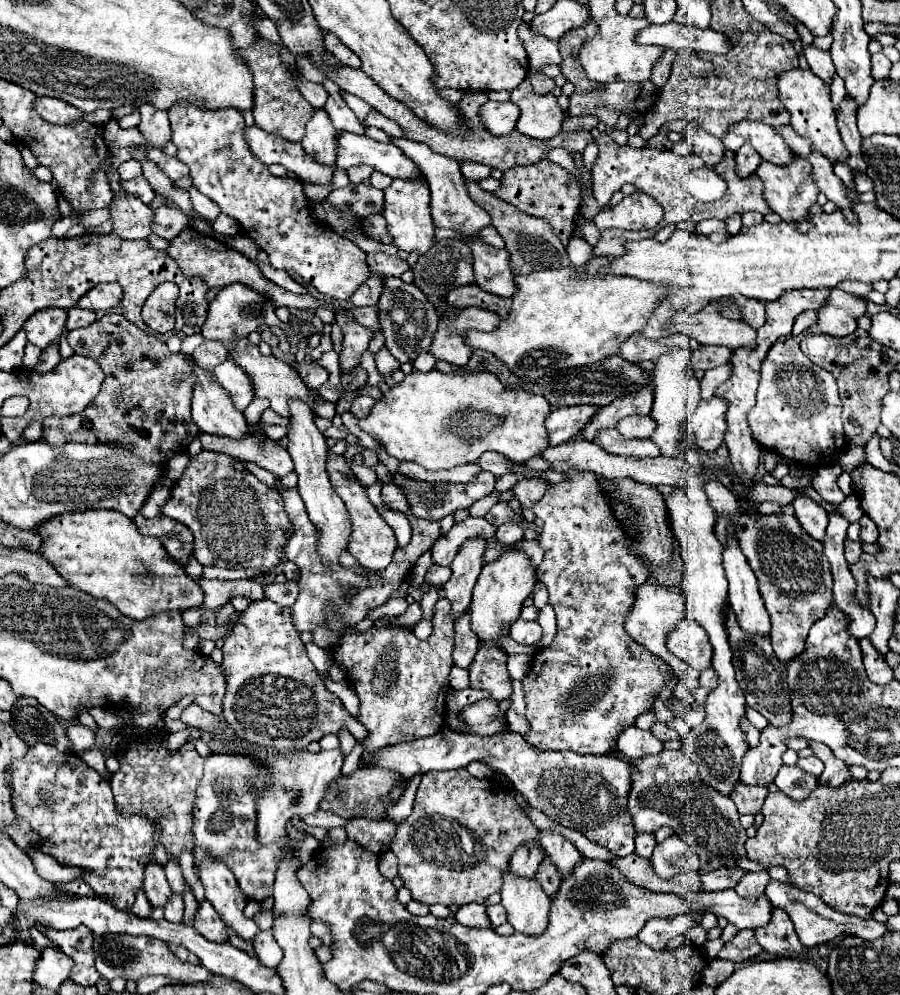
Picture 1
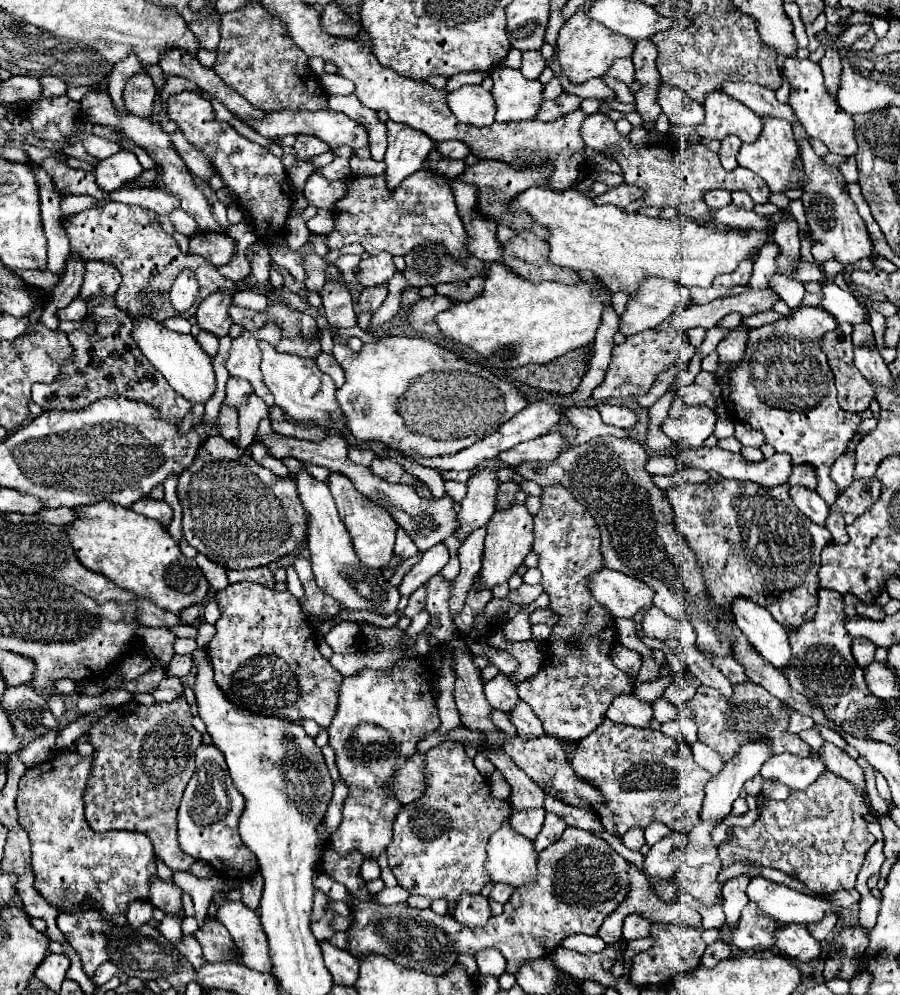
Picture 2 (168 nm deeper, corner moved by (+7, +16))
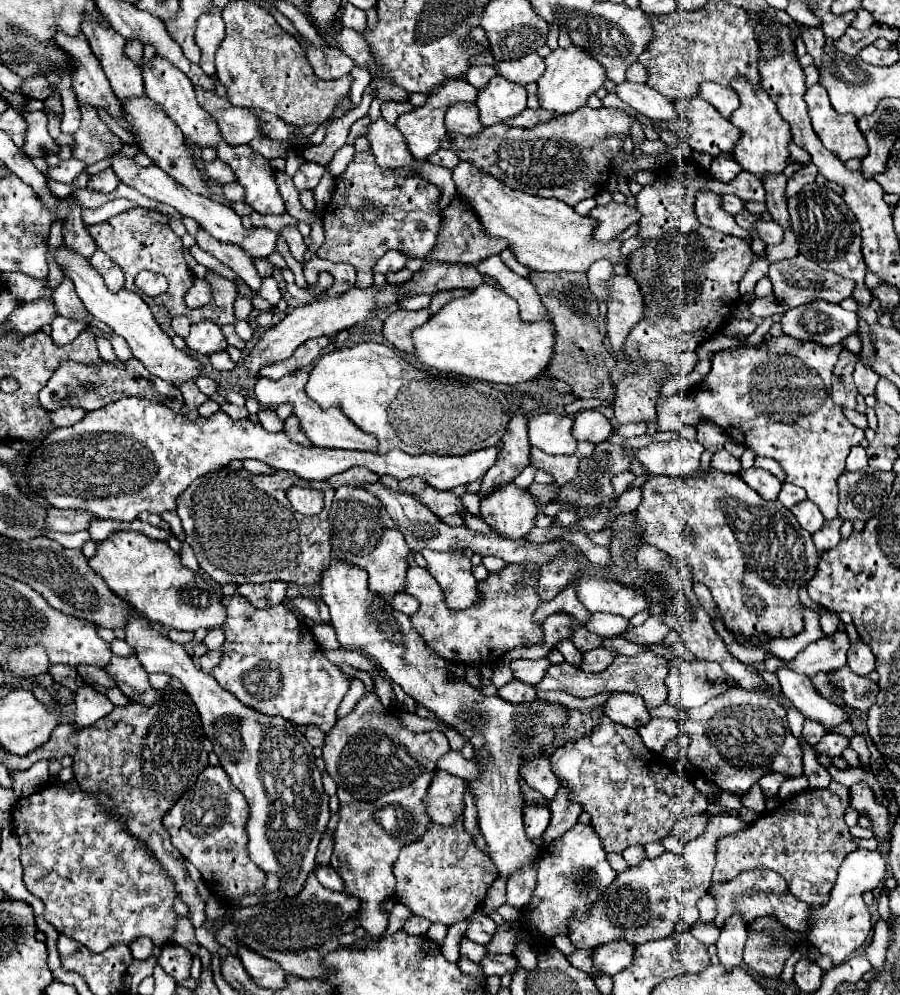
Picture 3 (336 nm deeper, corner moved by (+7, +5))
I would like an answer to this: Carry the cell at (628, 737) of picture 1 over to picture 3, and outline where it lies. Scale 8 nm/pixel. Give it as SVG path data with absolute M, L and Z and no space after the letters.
M612 693L604 705L604 713L614 723L632 729L638 729L640 725L646 725L650 721L644 701L638 695L630 695L630 693Z

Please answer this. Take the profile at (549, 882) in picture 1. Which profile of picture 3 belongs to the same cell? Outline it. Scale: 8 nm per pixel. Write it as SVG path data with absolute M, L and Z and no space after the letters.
M562 785L558 789L558 793L556 793L556 799L548 807L550 807L552 819L550 819L550 825L548 825L546 833L542 835L544 845L550 843L552 839L558 839L564 831L568 831L578 821L578 815L582 813L582 807L578 803L570 803L568 789L562 787Z

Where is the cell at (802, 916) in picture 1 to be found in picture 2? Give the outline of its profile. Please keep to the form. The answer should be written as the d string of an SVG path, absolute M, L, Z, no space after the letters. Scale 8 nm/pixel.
M824 916L824 920L820 920L820 924L806 924L810 936L814 936L818 942L824 942L828 938L828 934L832 932L832 928L836 926L838 916Z

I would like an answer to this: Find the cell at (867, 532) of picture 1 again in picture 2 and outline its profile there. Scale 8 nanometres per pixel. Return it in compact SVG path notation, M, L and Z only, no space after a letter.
M874 476L868 480L854 480L850 488L838 498L836 508L860 516L878 500L878 496L880 496L880 482Z

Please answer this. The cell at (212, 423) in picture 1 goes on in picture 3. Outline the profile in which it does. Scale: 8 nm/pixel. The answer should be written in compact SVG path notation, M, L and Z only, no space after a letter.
M64 243L52 251L52 257L62 267L64 275L74 283L76 295L82 299L82 303L88 309L88 313L94 315L98 321L106 323L116 335L124 337L128 341L134 357L138 361L142 361L142 365L152 375L156 375L156 377L160 377L164 381L180 381L180 383L194 381L198 377L200 363L172 345L170 337L154 321L152 311L148 309L148 305L142 301L140 295L136 295L136 293L132 293L128 289L120 289L120 293L112 293L106 287L102 275L96 273L96 269L90 265L90 261L84 259L82 255L74 253L72 249L68 249Z

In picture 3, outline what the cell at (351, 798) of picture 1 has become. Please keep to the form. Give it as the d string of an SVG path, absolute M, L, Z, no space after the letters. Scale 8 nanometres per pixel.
M436 771L424 797L432 821L440 825L456 823L456 819L464 815L464 791L464 779L448 775L446 771Z

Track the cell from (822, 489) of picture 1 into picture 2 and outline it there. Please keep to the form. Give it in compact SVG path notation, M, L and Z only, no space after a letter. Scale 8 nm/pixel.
M802 464L802 466L796 466L788 478L788 484L790 486L806 486L810 490L816 490L816 470L814 468L808 468L808 464Z

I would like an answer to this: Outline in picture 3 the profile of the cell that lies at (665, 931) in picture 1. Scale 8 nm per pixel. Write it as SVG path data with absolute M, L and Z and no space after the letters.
M624 939L604 943L594 949L592 965L602 975L614 975L632 963L632 951L634 951L634 945L630 945Z

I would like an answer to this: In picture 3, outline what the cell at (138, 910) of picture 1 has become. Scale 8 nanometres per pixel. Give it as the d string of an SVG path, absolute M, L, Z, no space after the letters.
M140 937L140 939L136 939L136 941L130 943L130 951L132 951L134 959L138 959L138 961L146 961L146 959L150 959L152 949L154 949L152 941L150 941L150 939L144 939L144 937Z

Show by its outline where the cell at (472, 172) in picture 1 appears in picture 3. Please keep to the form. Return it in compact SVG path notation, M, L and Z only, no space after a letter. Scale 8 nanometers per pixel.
M438 149L436 153L432 153L432 155L428 157L428 161L434 163L434 165L444 165L444 167L448 167L448 169L454 169L454 167L460 163L460 159L458 159L452 151L448 151L448 149Z

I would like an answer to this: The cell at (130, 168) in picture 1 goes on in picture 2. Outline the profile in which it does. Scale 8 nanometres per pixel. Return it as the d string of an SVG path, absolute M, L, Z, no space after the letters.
M88 136L84 140L84 148L88 154L96 156L96 158L108 158L116 152L120 152L122 144L120 142L110 142L110 140L104 140L104 138L98 138L98 136Z

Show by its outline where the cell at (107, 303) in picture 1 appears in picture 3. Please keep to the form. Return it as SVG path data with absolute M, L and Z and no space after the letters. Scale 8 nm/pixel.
M98 249L98 251L90 257L90 261L92 261L94 269L104 277L106 287L108 287L110 291L120 291L120 289L124 287L124 273L122 273L122 269L120 269L108 255L104 255L104 251Z

